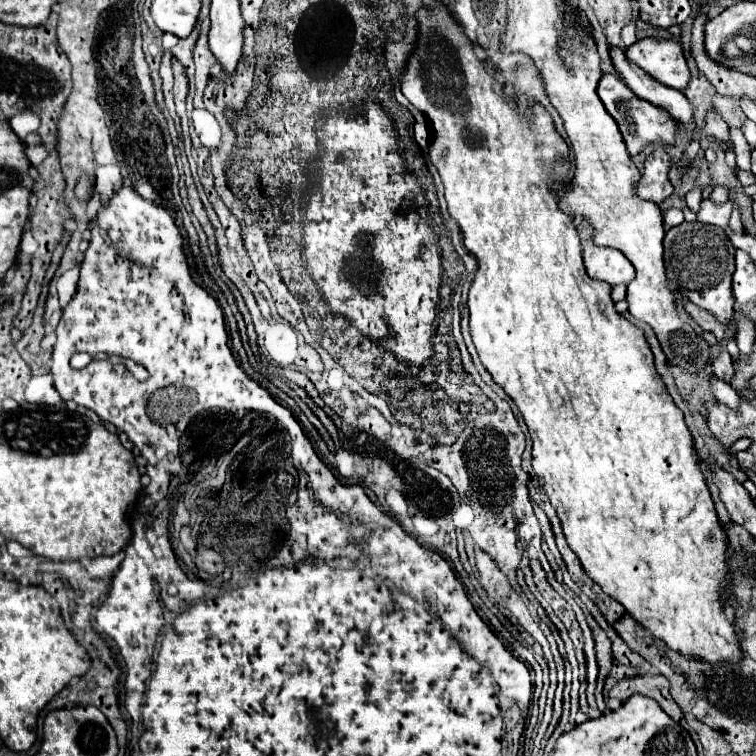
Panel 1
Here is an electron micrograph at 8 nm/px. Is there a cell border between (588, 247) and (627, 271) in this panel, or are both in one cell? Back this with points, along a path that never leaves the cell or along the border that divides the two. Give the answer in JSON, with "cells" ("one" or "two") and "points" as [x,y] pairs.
{"cells":"one","points":[[587,255],[615,274]]}

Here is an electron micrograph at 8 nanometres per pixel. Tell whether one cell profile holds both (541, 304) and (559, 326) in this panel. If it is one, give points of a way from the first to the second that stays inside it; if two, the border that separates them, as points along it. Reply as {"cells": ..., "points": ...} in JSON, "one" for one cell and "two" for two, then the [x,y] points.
{"cells":"one","points":[[550,315]]}

